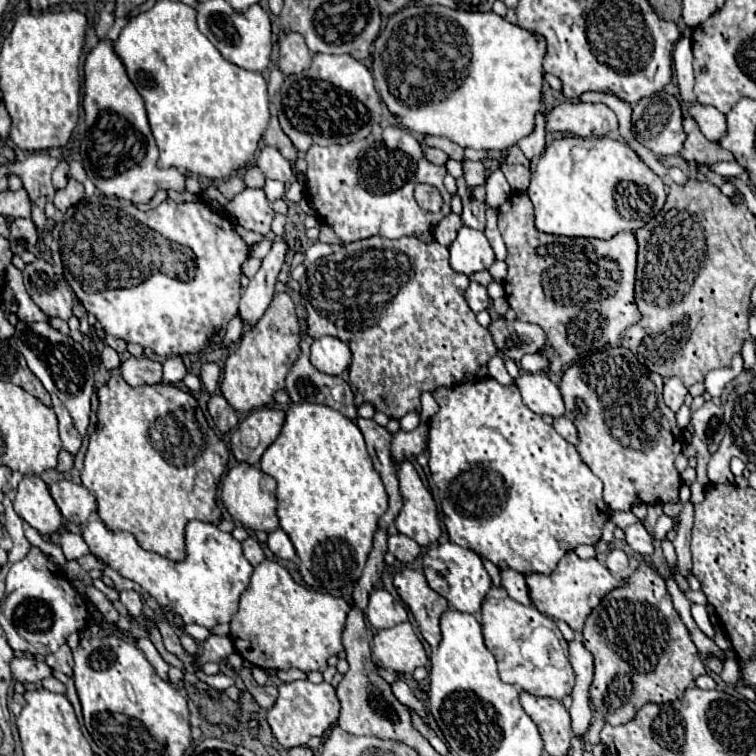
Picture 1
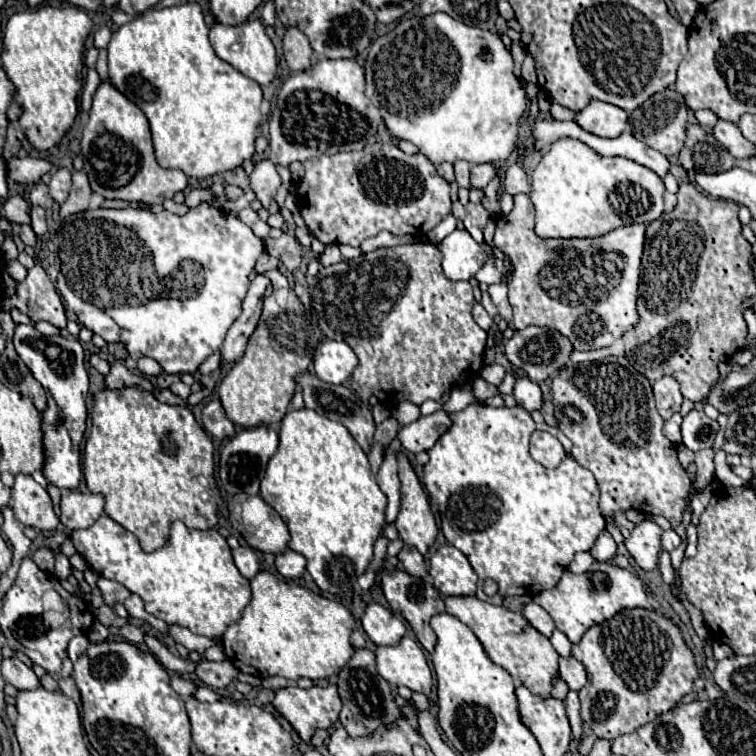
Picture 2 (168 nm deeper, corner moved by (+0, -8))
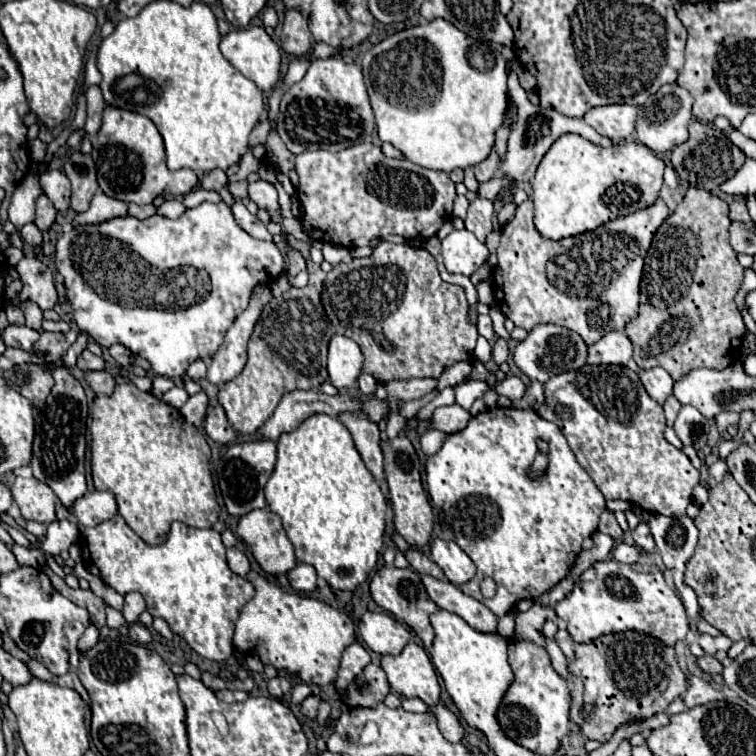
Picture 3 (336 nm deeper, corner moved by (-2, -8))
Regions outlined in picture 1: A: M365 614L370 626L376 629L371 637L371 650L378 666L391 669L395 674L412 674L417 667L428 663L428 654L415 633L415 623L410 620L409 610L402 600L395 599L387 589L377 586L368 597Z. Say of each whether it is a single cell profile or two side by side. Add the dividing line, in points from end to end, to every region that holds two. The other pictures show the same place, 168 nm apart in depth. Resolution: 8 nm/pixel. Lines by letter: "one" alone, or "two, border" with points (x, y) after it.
A: two, border (410, 620), (393, 625), (376, 630)

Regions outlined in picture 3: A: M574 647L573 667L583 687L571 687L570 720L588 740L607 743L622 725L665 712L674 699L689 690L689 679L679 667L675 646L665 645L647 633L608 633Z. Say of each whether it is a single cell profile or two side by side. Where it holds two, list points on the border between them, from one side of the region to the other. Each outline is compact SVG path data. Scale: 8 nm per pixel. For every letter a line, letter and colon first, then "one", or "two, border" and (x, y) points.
A: one

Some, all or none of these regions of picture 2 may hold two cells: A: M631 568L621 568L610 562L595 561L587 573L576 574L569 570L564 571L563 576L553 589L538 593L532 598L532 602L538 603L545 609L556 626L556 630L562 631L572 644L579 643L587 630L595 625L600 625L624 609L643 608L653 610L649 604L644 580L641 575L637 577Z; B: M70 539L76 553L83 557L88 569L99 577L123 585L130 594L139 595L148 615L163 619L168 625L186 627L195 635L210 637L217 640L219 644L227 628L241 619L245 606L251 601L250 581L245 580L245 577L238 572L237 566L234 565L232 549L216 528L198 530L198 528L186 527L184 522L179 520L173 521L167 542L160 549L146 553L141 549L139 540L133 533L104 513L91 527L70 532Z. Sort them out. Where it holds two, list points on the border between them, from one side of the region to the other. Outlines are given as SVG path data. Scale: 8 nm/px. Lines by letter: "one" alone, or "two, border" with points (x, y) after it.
A: one
B: one

